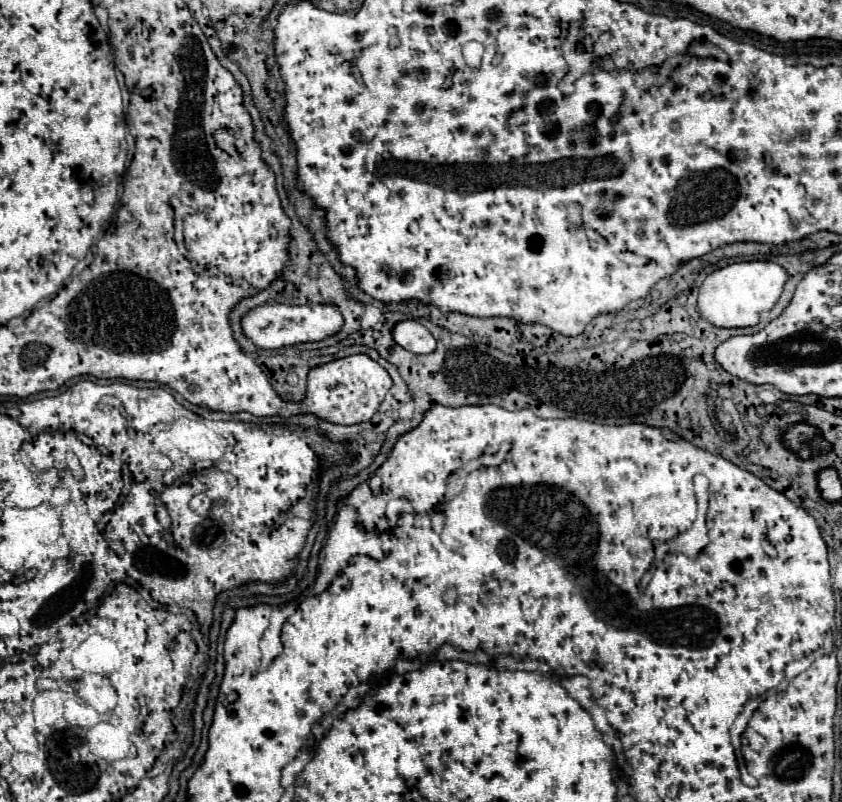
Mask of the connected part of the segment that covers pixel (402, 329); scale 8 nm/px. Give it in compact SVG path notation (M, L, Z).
M416 319L398 321L392 329L392 337L400 347L404 347L416 355L428 355L436 349L434 335Z

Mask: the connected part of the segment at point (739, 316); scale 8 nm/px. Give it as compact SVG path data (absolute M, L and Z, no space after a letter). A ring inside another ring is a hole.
M740 261L726 265L704 279L698 295L700 315L716 327L752 327L760 321L762 313L776 305L786 281L788 271L772 261Z

